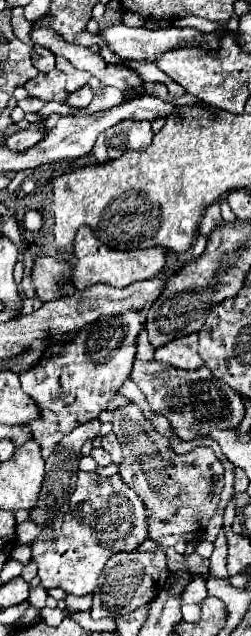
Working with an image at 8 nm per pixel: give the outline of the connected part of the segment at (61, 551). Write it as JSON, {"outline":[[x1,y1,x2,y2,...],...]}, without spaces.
{"outline":[[79,472,75,492,69,500,69,510,63,518,63,526,57,538,53,540,35,540,31,544,33,560,39,566,41,584,49,588,63,588,67,594,85,596,91,594,97,588,97,578,105,566,105,562,111,558,111,554,117,552,135,552,143,542,147,540,147,508,143,506,141,498,131,490,119,474,115,476,99,476,95,472]]}

